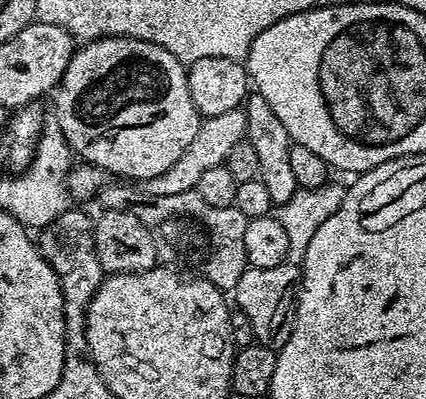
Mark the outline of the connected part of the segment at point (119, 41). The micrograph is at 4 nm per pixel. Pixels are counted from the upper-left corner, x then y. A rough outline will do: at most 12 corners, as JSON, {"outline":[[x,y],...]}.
{"outline":[[132,36],[76,47],[54,123],[80,161],[165,174],[201,123],[185,65]]}

